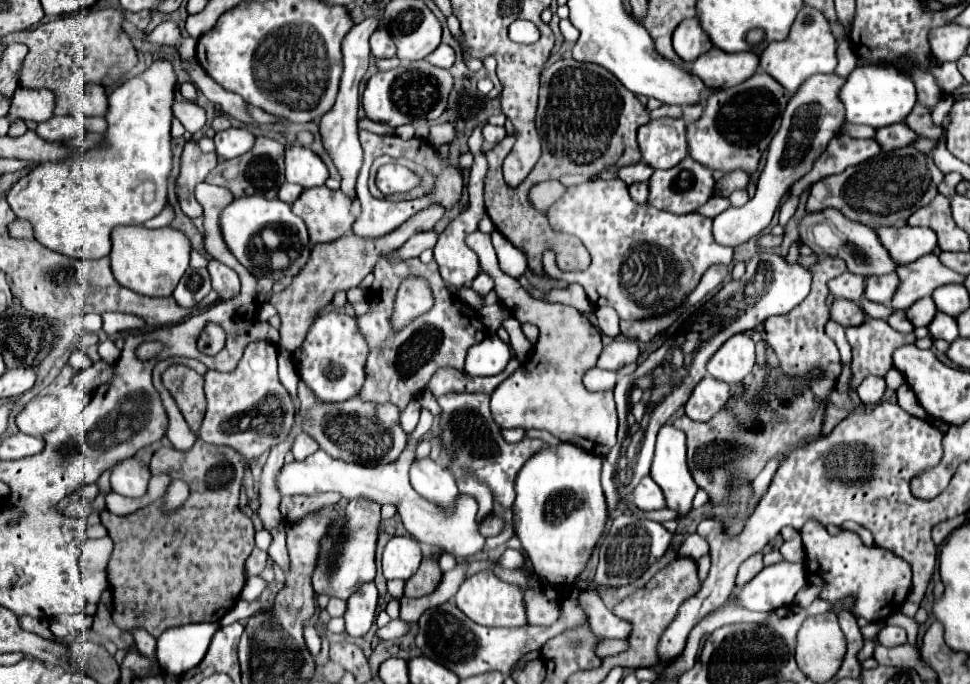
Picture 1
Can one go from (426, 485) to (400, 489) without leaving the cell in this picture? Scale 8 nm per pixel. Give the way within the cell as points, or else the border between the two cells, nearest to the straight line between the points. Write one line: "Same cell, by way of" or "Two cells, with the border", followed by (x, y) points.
Two cells, with the border (415, 459), (409, 470), (411, 486), (416, 490), (416, 493), (426, 498), (426, 501), (431, 501), (441, 509)

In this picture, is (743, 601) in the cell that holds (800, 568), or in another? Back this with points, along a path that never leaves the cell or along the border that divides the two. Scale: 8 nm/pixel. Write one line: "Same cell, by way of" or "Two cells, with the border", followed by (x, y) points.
Same cell, by way of (766, 577)

